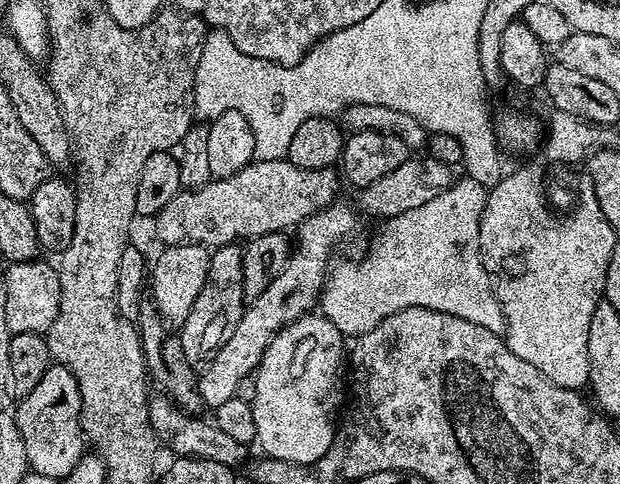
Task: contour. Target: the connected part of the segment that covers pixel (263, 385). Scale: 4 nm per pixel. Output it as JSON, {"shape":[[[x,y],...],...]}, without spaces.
{"shape":[[[307,314],[301,316],[296,322],[292,322],[288,326],[284,326],[280,329],[272,338],[268,350],[262,355],[262,360],[253,373],[256,384],[256,398],[253,403],[254,417],[256,418],[256,434],[258,435],[256,444],[257,447],[260,446],[263,448],[261,451],[265,453],[265,455],[271,456],[272,458],[280,458],[284,462],[292,462],[293,464],[311,464],[320,458],[324,458],[328,446],[332,446],[332,442],[334,441],[336,421],[340,416],[340,408],[338,412],[338,403],[341,402],[342,396],[338,393],[338,387],[342,384],[342,376],[344,384],[344,352],[342,356],[342,343],[344,343],[342,332],[332,324],[328,317],[321,314]]]}

